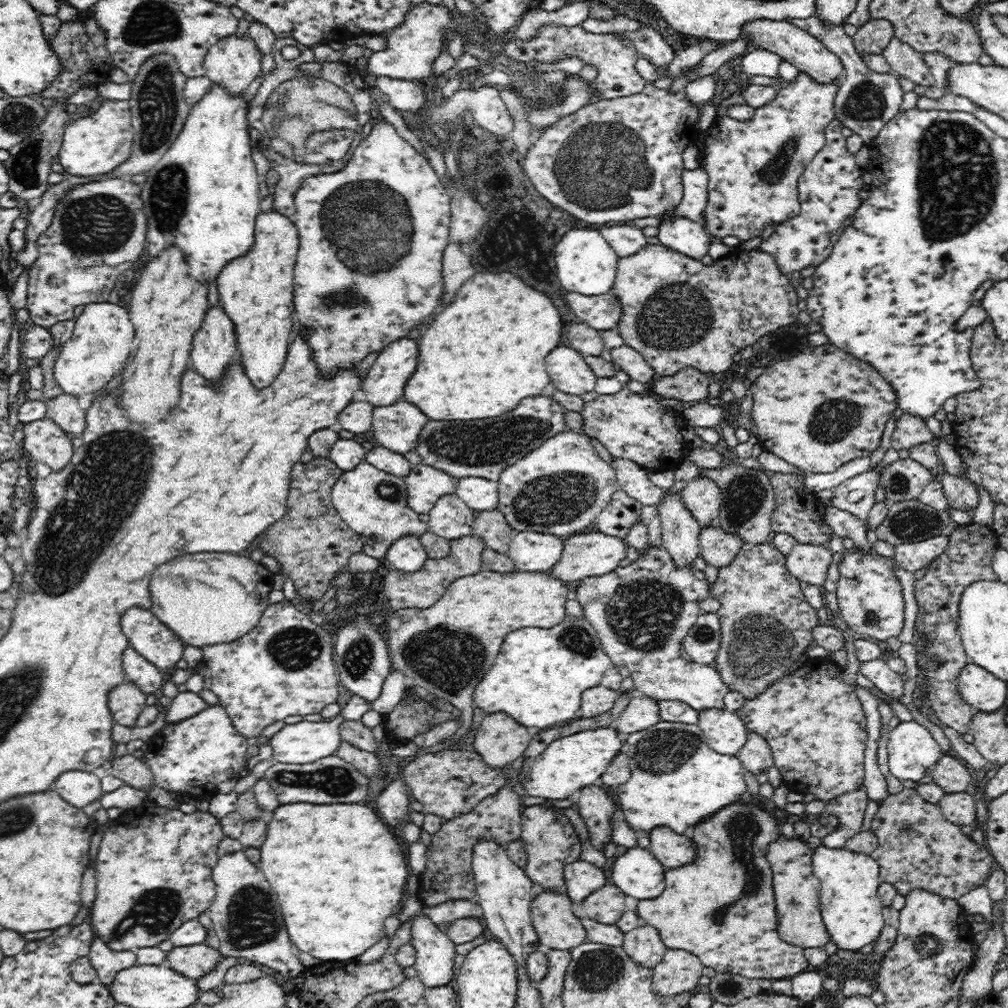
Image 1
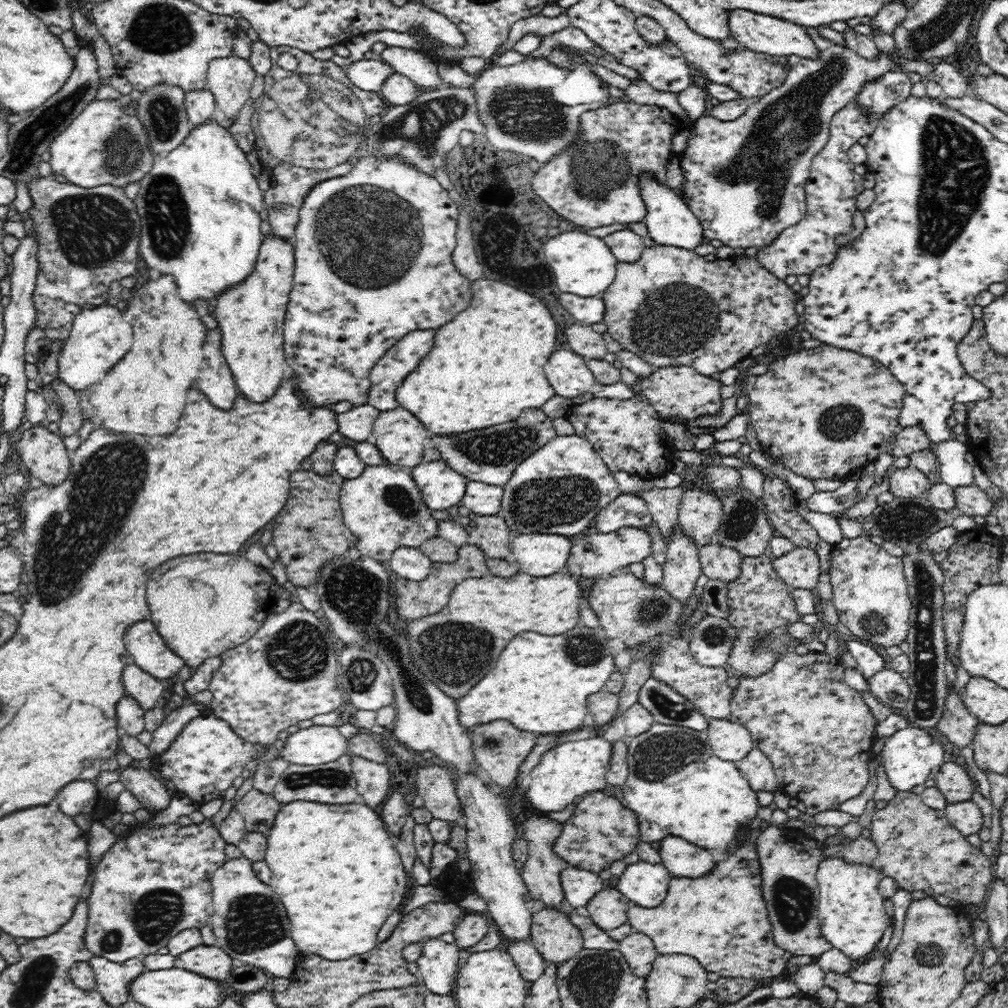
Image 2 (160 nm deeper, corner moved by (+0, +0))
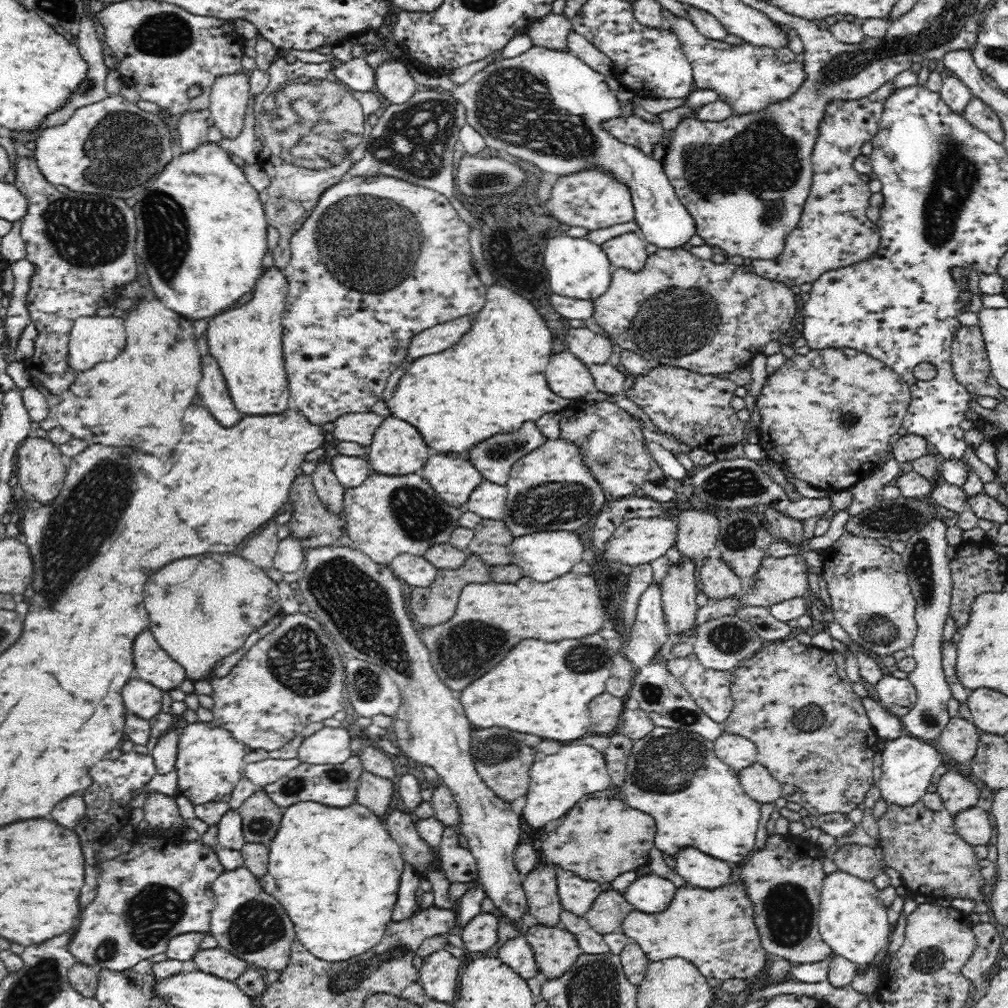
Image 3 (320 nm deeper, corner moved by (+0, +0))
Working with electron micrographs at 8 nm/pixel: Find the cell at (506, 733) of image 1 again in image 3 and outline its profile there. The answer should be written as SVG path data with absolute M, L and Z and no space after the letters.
M500 727L473 731L471 740L473 764L482 781L496 793L496 797L511 804L516 798L527 793L530 768L542 755L537 747L540 741L540 737L510 732Z

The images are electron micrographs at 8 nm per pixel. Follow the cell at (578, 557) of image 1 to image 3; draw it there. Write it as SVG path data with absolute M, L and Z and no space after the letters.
M670 516L634 518L626 520L608 540L606 544L606 561L617 565L636 567L641 564L651 564L668 554L676 546L678 522Z

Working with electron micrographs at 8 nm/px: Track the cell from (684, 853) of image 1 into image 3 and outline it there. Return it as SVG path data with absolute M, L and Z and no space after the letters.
M694 847L680 850L675 860L675 871L692 887L717 889L730 884L731 863L712 858Z

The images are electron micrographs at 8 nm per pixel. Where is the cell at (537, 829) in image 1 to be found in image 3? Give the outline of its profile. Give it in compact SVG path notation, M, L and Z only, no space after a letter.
M544 859L538 866L523 878L523 889L527 896L528 913L534 916L538 925L554 928L559 922L560 913L563 911L557 891L556 869L554 864L548 864Z

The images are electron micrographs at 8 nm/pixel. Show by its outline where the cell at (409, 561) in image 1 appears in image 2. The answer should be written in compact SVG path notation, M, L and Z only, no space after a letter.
M410 547L398 548L386 565L398 578L414 582L423 581L433 569L433 562L420 549Z

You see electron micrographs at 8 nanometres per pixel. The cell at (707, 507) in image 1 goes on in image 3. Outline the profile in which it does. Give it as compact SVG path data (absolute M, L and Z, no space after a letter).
M686 510L676 519L678 530L676 546L684 560L699 567L715 548L720 529L719 519L710 511Z

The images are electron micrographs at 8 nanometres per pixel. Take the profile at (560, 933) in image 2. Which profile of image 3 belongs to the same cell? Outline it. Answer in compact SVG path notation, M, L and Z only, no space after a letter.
M536 925L526 932L525 937L532 947L537 970L547 980L567 974L583 953L576 937L566 929Z

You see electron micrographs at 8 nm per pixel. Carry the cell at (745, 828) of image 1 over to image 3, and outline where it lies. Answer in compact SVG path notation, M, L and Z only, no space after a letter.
M729 884L717 889L677 888L671 905L656 914L633 910L622 922L621 930L638 943L651 962L684 958L707 979L721 981L746 979L766 969L772 957L760 945L754 922L752 901L744 885Z

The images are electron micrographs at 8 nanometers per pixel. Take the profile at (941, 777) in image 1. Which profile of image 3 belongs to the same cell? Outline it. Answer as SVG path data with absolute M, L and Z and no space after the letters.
M952 771L940 778L936 793L942 797L944 808L952 817L975 807L980 796L980 791L970 779Z

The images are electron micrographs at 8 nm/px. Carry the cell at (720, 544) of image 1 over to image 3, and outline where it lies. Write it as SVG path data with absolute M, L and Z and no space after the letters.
M706 560L699 566L701 589L706 599L724 600L736 598L744 589L740 577L720 560Z

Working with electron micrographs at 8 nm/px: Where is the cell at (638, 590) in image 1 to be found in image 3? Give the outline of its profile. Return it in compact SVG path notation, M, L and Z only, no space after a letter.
M694 653L685 658L670 657L667 660L667 667L691 694L700 710L704 711L712 720L723 723L730 716L733 709L733 698L730 692L732 671L706 668Z

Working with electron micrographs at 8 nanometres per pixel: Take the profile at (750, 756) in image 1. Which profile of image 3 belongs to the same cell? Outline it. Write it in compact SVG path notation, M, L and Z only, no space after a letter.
M758 762L738 773L739 783L746 794L762 804L770 804L781 797L781 784Z

